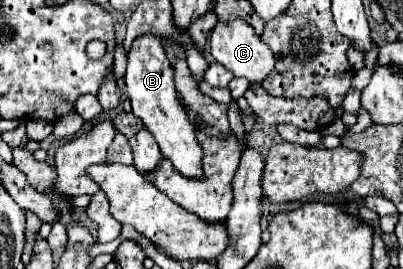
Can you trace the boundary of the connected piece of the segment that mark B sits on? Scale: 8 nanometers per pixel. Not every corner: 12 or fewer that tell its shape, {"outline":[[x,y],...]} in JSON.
{"outline":[[161,37],[127,53],[127,95],[171,165],[203,179]]}

